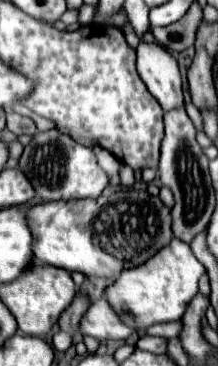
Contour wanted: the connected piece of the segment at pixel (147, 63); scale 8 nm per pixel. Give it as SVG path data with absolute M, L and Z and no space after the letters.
M140 41L136 47L136 69L162 109L184 105L178 61L162 45Z

